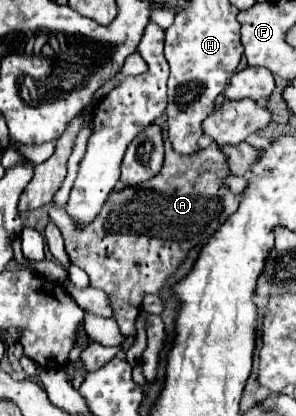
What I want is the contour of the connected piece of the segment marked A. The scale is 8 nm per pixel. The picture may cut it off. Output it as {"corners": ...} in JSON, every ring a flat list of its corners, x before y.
{"corners":[[168,144,162,172,140,188,124,188,120,192,112,192,100,216,92,224,88,224,84,232,72,228,72,220,68,220,64,208,60,206,50,208,50,218,54,220,54,224,58,224,66,240,66,254,70,262,82,268,90,276,90,286,100,288,110,296,114,318,124,336,136,334,134,322,140,314,142,298,146,294,158,294,162,290,164,282,176,272,182,260,186,260,188,252,198,244,198,236,208,238,224,224,224,220,230,214,238,210,240,200,224,184,226,176,230,176,228,162,224,152,216,144,210,144,206,150,196,152,196,156,176,156,176,152,172,152,172,146]]}

